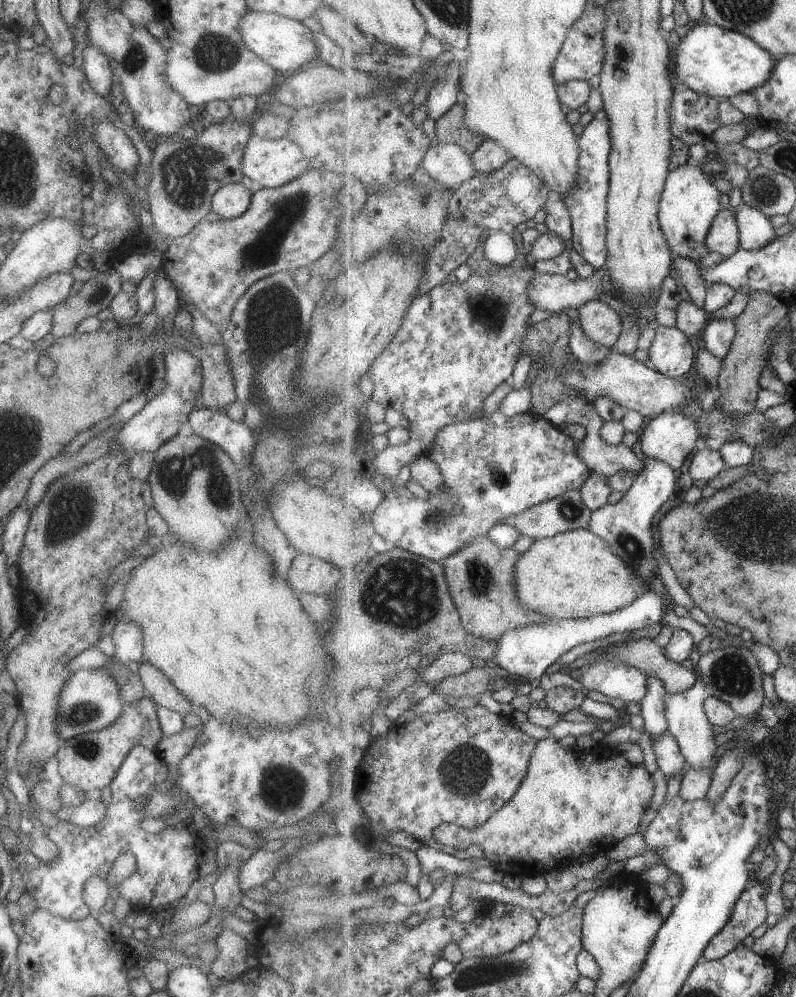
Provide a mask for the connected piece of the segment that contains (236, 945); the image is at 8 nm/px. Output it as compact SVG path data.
M222 929L216 939L219 953L211 964L212 972L218 979L233 981L250 970L246 963L251 945L232 929Z

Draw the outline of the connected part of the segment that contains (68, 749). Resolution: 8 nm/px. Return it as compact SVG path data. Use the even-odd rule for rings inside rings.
M144 696L132 704L124 704L123 710L114 724L99 731L90 731L71 739L61 740L61 745L56 753L59 774L62 776L63 782L66 785L78 786L89 797L97 796L104 786L110 786L120 765L134 745L142 745L155 751L163 737L157 706L150 697Z

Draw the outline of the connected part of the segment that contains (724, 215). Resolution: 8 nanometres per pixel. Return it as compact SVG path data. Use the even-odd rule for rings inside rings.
M723 208L719 212L715 218L715 226L708 235L707 245L713 252L723 254L726 259L741 249L741 228L736 208Z

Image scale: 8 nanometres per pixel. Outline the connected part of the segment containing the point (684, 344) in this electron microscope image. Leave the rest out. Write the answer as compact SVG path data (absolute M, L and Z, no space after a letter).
M664 325L657 330L650 354L654 368L666 376L679 378L690 376L697 357L688 333L678 326Z

